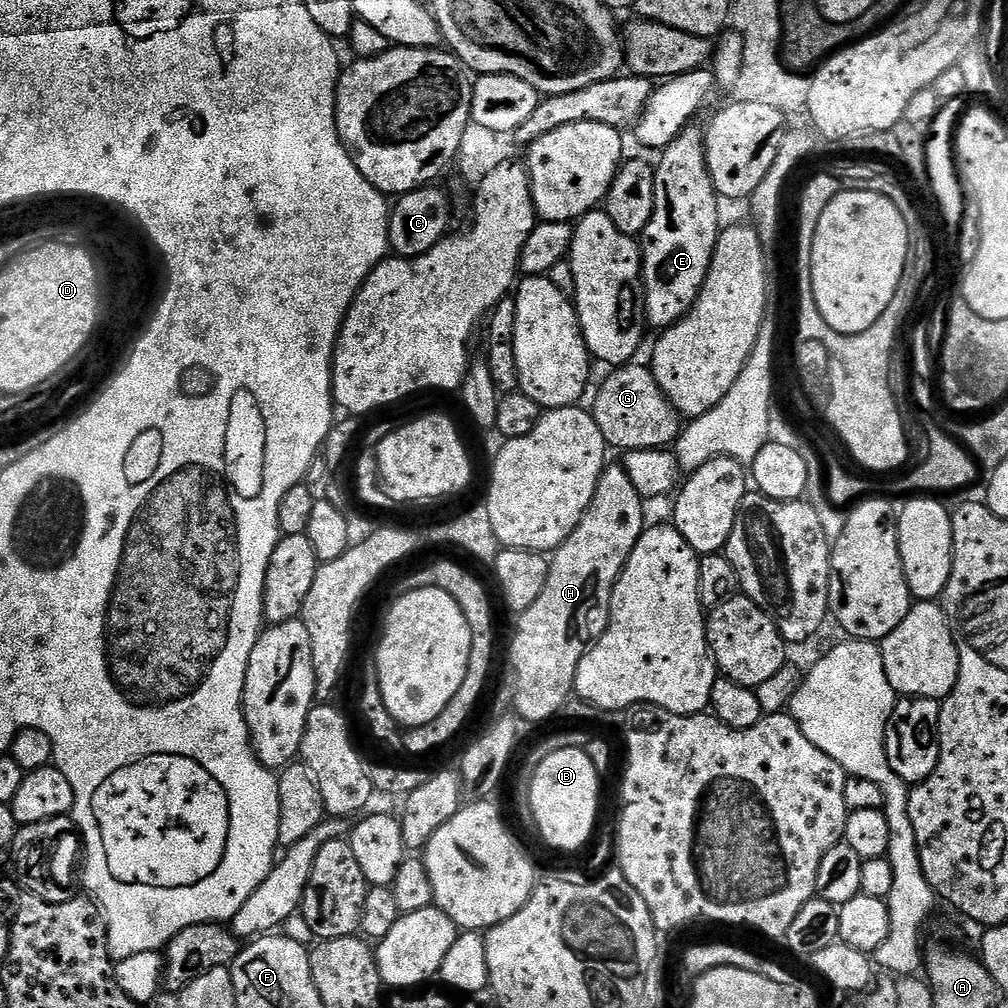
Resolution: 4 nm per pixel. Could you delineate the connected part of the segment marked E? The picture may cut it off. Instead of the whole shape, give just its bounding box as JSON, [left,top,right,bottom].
[642,122,722,330]

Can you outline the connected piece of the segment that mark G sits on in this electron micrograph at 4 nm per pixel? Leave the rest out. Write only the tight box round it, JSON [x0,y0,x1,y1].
[590,362,682,453]

